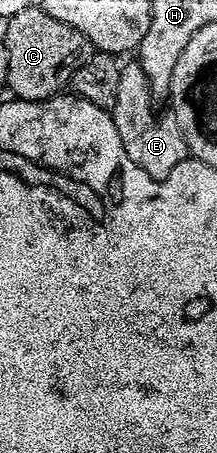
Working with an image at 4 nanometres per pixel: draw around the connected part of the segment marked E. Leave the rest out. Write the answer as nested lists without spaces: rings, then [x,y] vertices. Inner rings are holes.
[[[132,60],[132,63],[129,66],[125,65],[120,72],[118,96],[114,96],[114,104],[110,111],[114,120],[114,128],[118,128],[118,137],[122,140],[122,148],[126,148],[126,156],[130,156],[130,160],[134,160],[134,164],[138,164],[142,172],[150,172],[150,176],[155,178],[164,178],[170,172],[170,168],[178,168],[178,164],[182,164],[182,160],[186,160],[190,155],[186,140],[180,129],[176,127],[175,121],[159,122],[152,103],[154,103],[154,97],[152,89],[148,87],[146,72],[142,72],[139,61]]]

